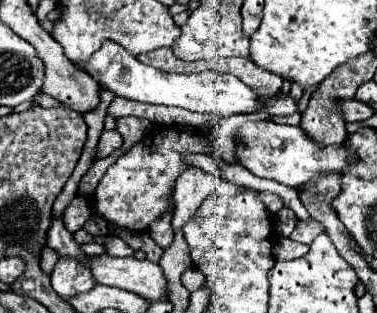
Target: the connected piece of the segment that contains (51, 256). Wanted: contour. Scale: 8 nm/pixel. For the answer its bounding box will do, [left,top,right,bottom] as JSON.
[40,246,59,275]

